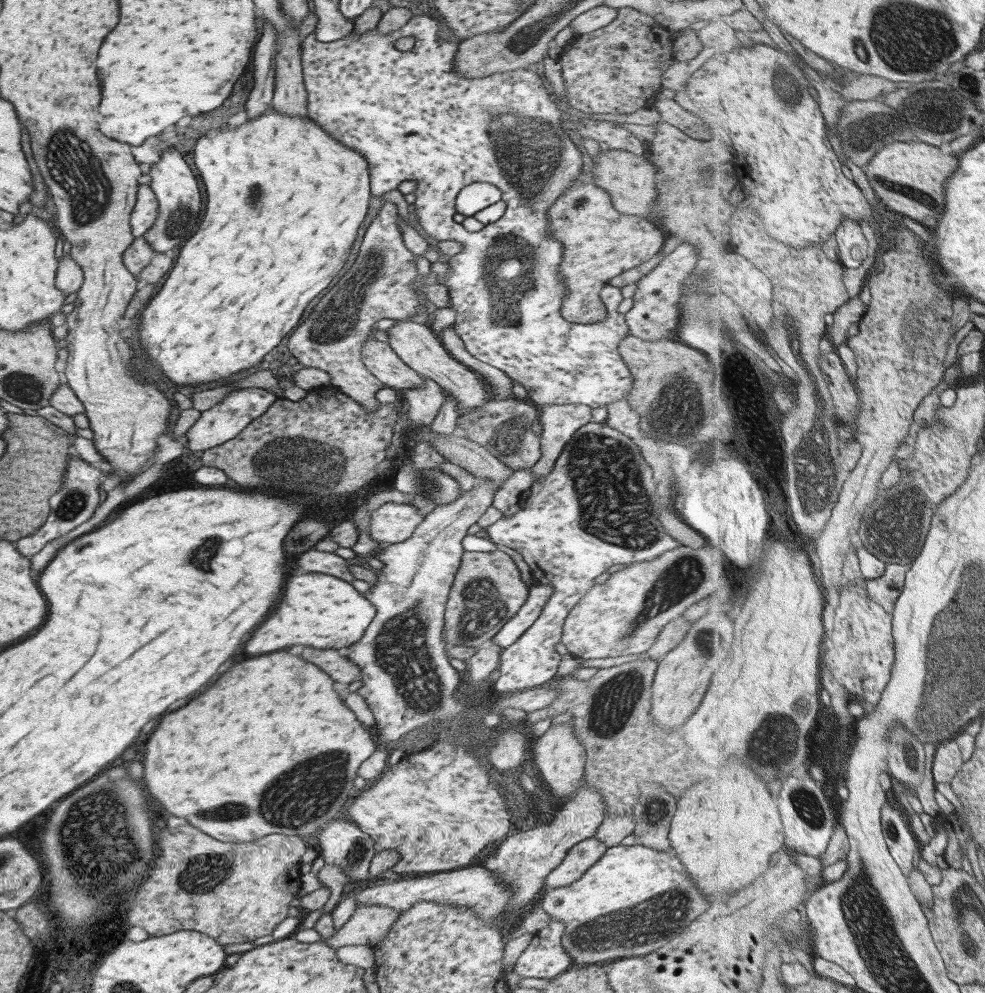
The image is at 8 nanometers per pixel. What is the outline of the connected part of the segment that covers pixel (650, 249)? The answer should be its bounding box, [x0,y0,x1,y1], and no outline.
[546,182,667,324]

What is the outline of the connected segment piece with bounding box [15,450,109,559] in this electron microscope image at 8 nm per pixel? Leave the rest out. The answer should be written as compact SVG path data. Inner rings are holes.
M71 450L64 474L65 482L63 483L63 488L50 497L50 514L48 514L46 522L42 524L42 528L38 528L31 536L23 537L15 544L22 556L31 559L48 542L65 536L64 534L68 534L70 530L74 530L76 526L86 522L94 514L95 510L100 507L98 486L102 484L103 479L109 476L105 467L90 464L82 460L75 451Z

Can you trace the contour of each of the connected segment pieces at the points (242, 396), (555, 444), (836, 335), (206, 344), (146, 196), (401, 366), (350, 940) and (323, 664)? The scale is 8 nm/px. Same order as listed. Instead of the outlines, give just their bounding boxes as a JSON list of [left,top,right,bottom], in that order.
[[186,387,277,454],[532,404,592,484],[829,297,869,350],[139,109,370,384],[130,185,158,238],[362,337,426,389],[332,905,400,947],[301,647,360,684]]

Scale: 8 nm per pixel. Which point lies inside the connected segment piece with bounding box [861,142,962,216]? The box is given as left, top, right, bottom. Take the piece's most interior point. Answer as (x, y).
(921, 170)

